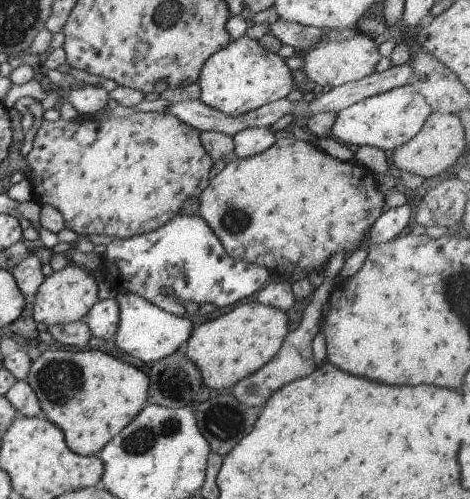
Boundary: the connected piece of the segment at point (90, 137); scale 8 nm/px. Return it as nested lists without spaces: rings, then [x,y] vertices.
[[[137,111],[127,117],[109,117],[100,120],[90,117],[78,117],[70,121],[63,121],[62,119],[57,121],[42,120],[37,129],[31,132],[24,150],[24,158],[31,170],[31,200],[36,201],[39,206],[50,204],[50,206],[57,208],[64,218],[64,228],[72,230],[82,237],[92,236],[92,234],[96,234],[96,236],[108,234],[114,236],[116,240],[120,240],[140,233],[147,233],[168,222],[175,214],[178,214],[186,199],[191,196],[199,196],[202,190],[208,186],[208,170],[210,170],[213,162],[200,144],[199,134],[200,131],[178,120],[172,113],[157,113],[155,111]]]

